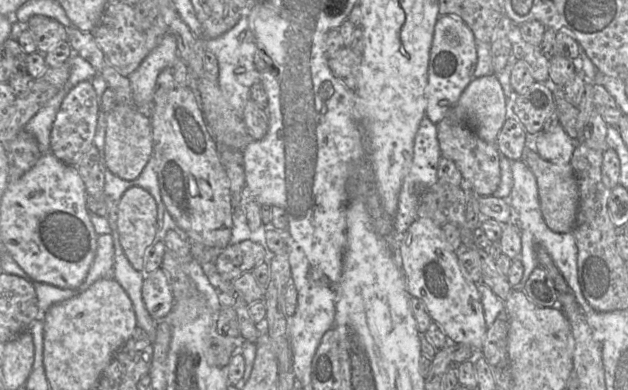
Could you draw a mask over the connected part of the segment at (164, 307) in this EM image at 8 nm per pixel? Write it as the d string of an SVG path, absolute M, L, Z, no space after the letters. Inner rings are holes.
M162 268L145 274L142 297L153 319L160 320L170 314L175 300L166 273Z

